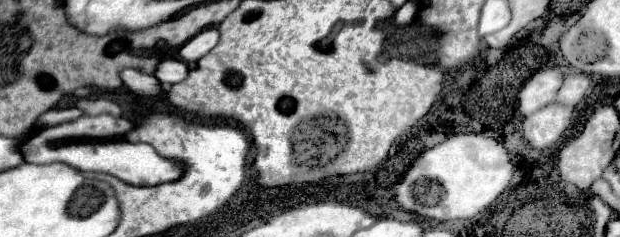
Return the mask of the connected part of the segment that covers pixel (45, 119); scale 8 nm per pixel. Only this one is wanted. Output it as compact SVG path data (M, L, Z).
M69 107L69 109L51 109L47 113L43 113L39 119L37 119L37 127L49 127L49 125L59 125L59 123L65 123L65 121L73 121L77 119L79 115L83 115L79 109L75 107Z

